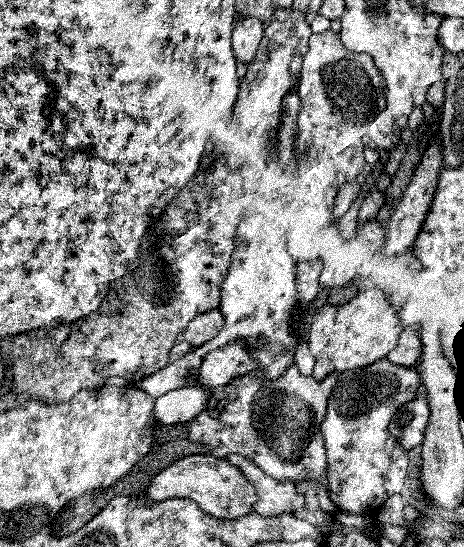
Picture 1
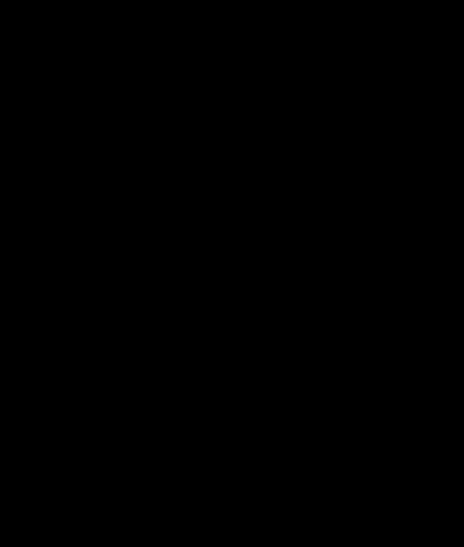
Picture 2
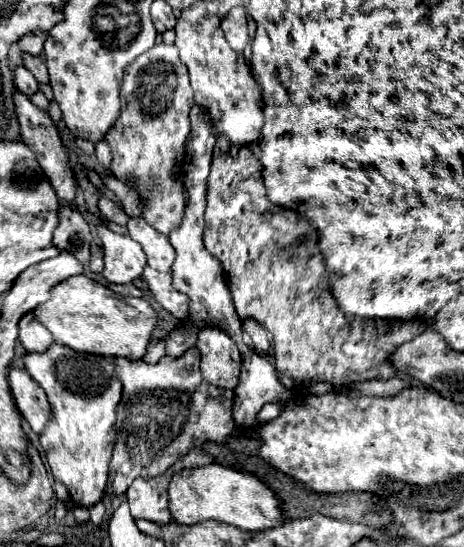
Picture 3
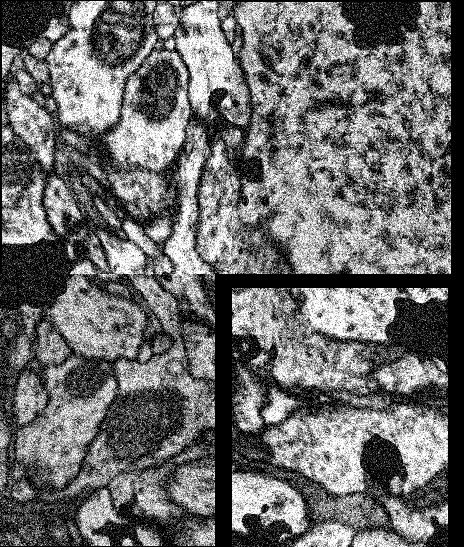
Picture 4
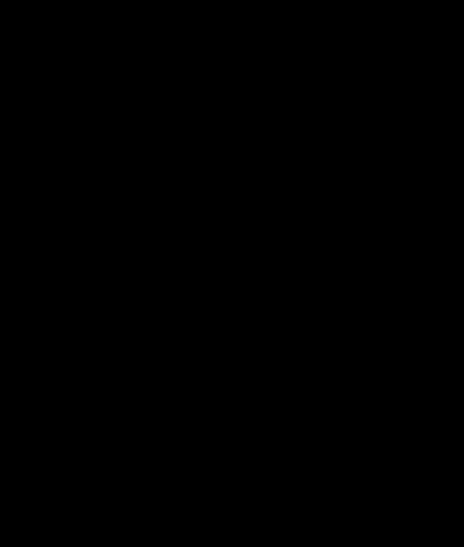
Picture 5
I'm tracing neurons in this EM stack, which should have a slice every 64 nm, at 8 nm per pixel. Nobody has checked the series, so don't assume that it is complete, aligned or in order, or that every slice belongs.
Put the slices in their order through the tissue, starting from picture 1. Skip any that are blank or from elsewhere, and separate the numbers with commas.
1, 3, 4

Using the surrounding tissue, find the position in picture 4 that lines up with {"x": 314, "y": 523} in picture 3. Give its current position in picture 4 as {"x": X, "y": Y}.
{"x": 325, "y": 524}

